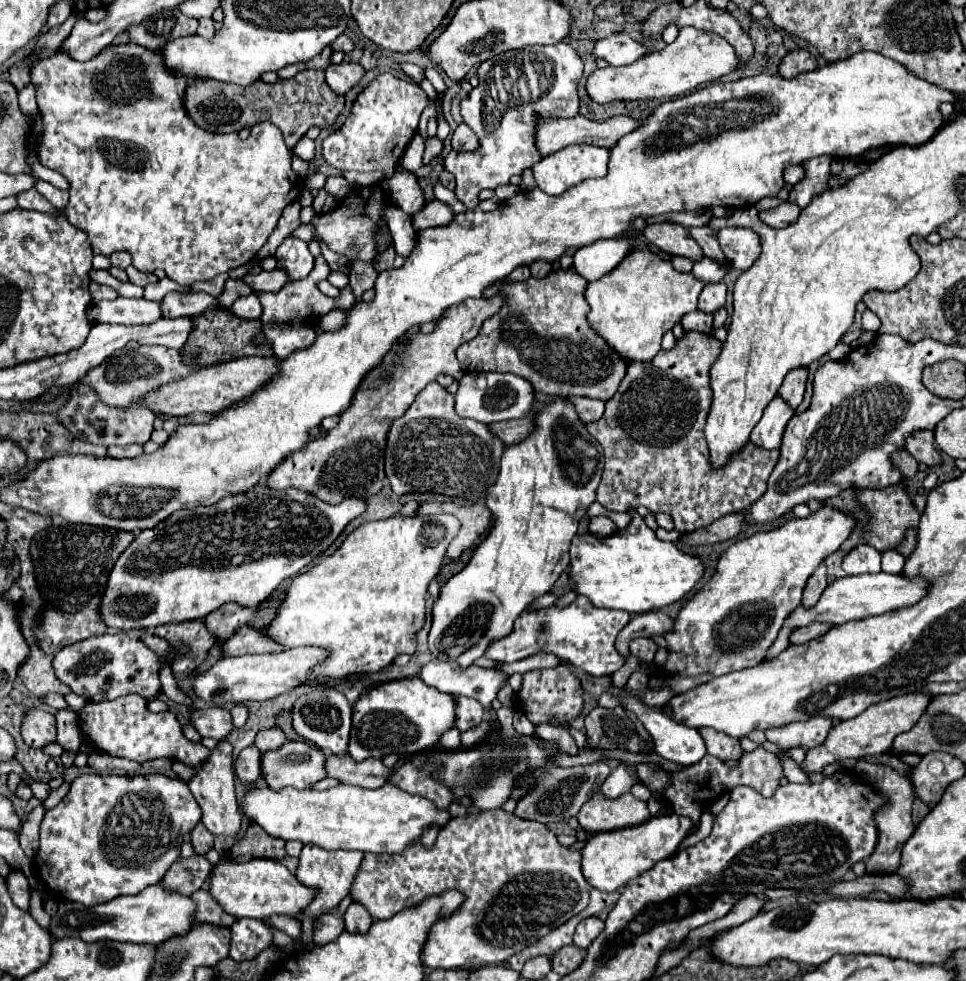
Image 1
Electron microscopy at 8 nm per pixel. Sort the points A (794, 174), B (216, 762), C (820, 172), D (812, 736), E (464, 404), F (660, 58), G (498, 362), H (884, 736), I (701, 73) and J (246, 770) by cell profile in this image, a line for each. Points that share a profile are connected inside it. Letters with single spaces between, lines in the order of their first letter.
A
B
C
D
E
F I
G
H
J

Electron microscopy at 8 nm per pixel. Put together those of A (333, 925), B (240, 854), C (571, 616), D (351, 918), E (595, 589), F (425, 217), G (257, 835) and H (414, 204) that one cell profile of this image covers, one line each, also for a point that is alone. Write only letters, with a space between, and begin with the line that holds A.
A
B G
C
D
E
F
H

